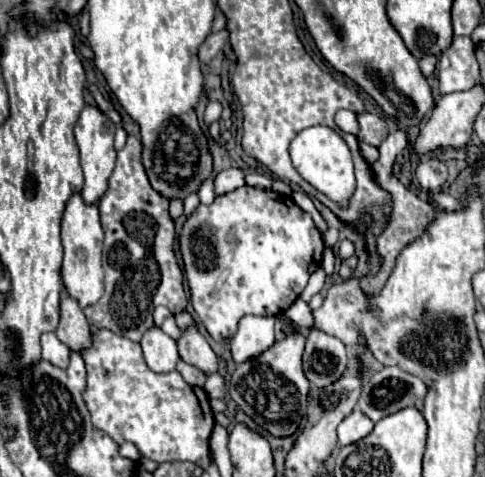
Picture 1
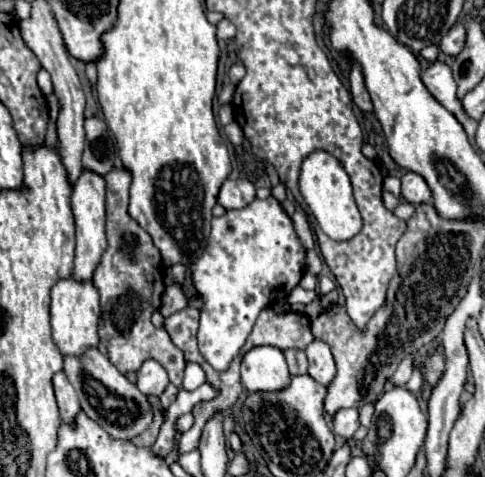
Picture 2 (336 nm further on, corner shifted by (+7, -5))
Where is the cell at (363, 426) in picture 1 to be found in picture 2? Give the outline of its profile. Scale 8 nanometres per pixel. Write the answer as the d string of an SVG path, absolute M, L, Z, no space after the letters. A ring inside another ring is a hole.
M344 408L334 414L334 434L340 434L346 440L350 440L358 428L360 428L358 408Z

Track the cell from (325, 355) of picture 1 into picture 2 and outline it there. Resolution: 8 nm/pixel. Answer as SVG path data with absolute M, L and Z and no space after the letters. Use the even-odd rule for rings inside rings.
M314 340L312 344L306 346L306 356L308 356L308 362L310 362L308 374L316 382L328 386L332 382L332 378L336 376L336 364L334 364L334 358L332 358L328 344Z

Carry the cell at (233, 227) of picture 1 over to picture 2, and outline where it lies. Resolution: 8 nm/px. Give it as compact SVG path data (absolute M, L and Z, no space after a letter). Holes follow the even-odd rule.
M270 196L266 200L254 200L246 208L228 210L224 216L212 220L210 242L198 262L192 264L192 280L200 296L204 298L204 306L200 310L200 330L198 330L198 346L204 360L218 372L228 370L232 358L244 346L252 326L262 308L270 306L272 302L284 298L302 278L304 274L304 256L306 250L302 248L294 224L290 216L282 210L280 202Z

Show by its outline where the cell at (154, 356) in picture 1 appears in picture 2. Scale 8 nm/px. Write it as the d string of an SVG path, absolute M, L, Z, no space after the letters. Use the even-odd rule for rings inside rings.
M156 360L144 362L142 368L138 370L136 386L146 396L162 396L162 392L166 390L168 384L170 384L168 374L166 374L166 370Z

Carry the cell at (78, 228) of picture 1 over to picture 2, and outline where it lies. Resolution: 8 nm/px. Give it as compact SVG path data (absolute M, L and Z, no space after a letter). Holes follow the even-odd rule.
M74 278L60 280L52 288L52 340L62 352L62 356L80 356L88 348L96 348L98 338L98 320L100 320L100 298L92 282L76 282Z

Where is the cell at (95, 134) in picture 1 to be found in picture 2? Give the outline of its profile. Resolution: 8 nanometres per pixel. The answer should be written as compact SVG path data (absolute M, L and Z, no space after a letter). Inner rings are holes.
M84 170L78 178L74 192L72 192L72 214L76 222L76 258L74 258L74 278L78 282L92 280L92 274L106 250L106 216L104 216L104 194L106 194L106 182L102 176Z

